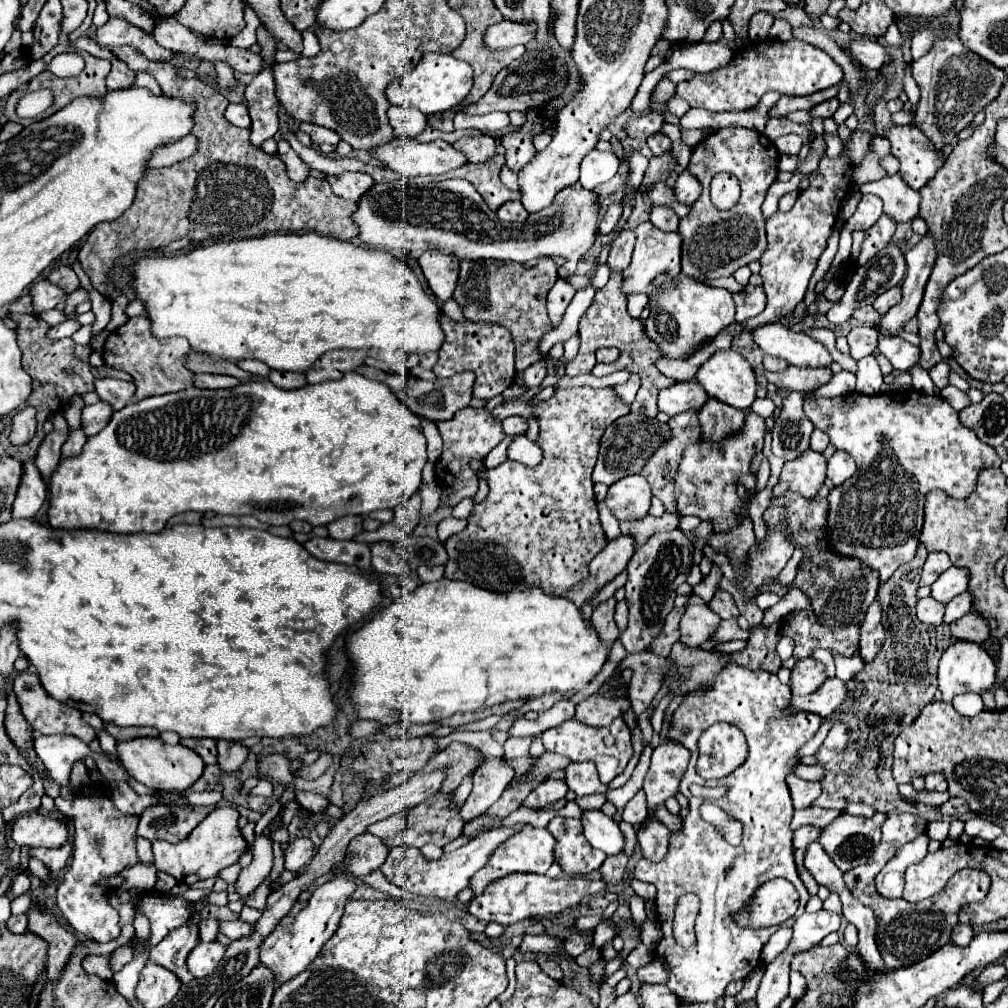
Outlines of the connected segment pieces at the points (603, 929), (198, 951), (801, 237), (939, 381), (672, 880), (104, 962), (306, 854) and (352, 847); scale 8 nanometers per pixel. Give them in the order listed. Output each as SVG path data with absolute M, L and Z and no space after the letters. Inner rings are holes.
M598 925L596 927L596 931L594 931L594 947L602 947L606 941L610 941L614 935L618 933L618 927L616 929L612 929L612 927L606 927L606 925Z
M212 941L212 943L200 943L194 947L194 951L188 957L188 969L194 977L206 977L208 971L214 971L218 961L222 959L222 953L226 953L226 945Z
M856 129L852 135L852 141L848 145L848 151L844 151L836 159L822 157L820 167L810 175L808 189L804 189L800 195L796 191L786 193L780 199L780 211L788 211L788 213L776 213L766 221L768 247L766 247L764 255L760 257L760 265L762 265L760 275L764 279L764 291L768 295L768 305L758 317L742 323L746 329L752 329L762 323L778 321L780 317L788 315L804 299L810 277L816 269L816 261L822 255L822 251L826 249L826 241L832 233L832 225L838 219L840 203L844 201L844 197L850 191L852 169L868 153L870 139L872 139L872 135L868 131ZM796 197L798 197L798 201L796 201Z
M938 363L934 365L934 369L930 369L930 379L942 389L948 387L948 365L946 363Z
M728 665L726 669L722 669L722 673L714 679L714 685L712 685L712 691L708 691L706 695L700 693L700 691L694 691L690 693L684 703L674 711L674 725L670 725L670 731L668 731L668 737L674 739L674 741L682 741L684 747L688 747L692 751L692 759L690 759L690 765L682 777L682 783L680 783L680 791L688 797L690 801L690 813L688 817L682 821L682 831L678 835L672 835L670 839L670 851L668 855L660 861L660 863L652 863L652 861L644 861L640 859L636 869L634 869L634 875L636 879L640 881L648 881L648 883L654 883L658 893L656 893L656 905L658 905L658 921L660 921L660 927L662 927L662 933L664 933L664 939L660 941L660 945L656 947L654 951L654 957L664 965L664 969L668 971L670 979L666 983L666 987L678 995L680 1003L686 1005L686 1003L706 1003L706 1001L716 1001L718 997L724 995L724 989L730 981L736 981L736 979L746 979L752 969L756 969L758 965L758 959L760 959L760 951L762 947L768 943L768 937L772 933L778 931L778 925L774 927L766 927L766 929L740 929L732 923L730 919L730 913L734 909L738 909L742 903L748 901L748 897L752 897L754 889L758 885L762 885L764 881L772 879L772 877L786 877L788 881L794 883L794 887L798 889L800 893L800 909L798 913L788 919L784 923L784 927L792 927L794 921L804 913L804 907L806 907L806 901L808 901L808 889L804 887L802 879L798 877L798 869L794 865L794 847L792 847L792 829L790 829L790 821L792 821L792 813L794 813L794 807L792 807L792 797L790 797L790 789L786 785L786 777L790 773L794 773L796 765L800 765L800 759L796 757L800 747L814 737L814 733L818 731L822 719L816 715L816 713L796 713L792 715L790 713L790 687L788 685L782 685L780 679L776 675L770 675L766 671L750 671L746 667L740 667L740 665ZM716 721L726 721L730 725L736 725L744 735L746 735L746 741L748 741L748 759L730 775L726 775L724 779L718 779L718 781L700 781L700 775L696 773L696 759L698 759L698 737L702 737L704 729L708 729L710 725L714 725ZM692 783L698 783L698 785L708 785L708 787L716 787L716 785L726 785L730 791L726 797L722 799L716 799L714 803L718 807L722 807L730 817L738 819L744 823L744 837L742 837L742 843L738 847L732 847L728 845L720 833L716 833L716 829L706 823L702 817L700 817L700 811L698 805L696 805L696 797L690 793L690 785ZM684 893L696 893L700 897L700 913L698 913L698 919L696 919L696 949L684 949L676 943L674 935L672 935L672 919L674 919L674 907L676 907L676 901L678 897L682 897Z
M88 955L82 965L84 965L86 973L94 973L94 975L104 977L104 981L110 981L110 979L112 979L112 971L110 971L110 967L108 967L108 959L110 959L110 957Z
M296 839L288 843L284 851L284 869L292 873L300 873L302 867L306 867L314 855L314 843L310 839Z
M362 833L354 837L348 845L348 861L346 871L352 877L364 877L378 869L388 855L388 847L374 837L372 833Z

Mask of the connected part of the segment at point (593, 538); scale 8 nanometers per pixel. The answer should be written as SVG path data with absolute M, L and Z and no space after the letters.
M592 387L556 391L540 405L516 399L495 407L492 416L500 421L513 415L538 419L538 445L544 451L544 461L532 469L508 459L488 471L488 497L474 507L468 527L444 543L448 551L444 577L468 581L490 591L514 591L538 585L546 593L560 595L584 581L590 573L590 561L608 543L592 491L592 469L600 437L612 421L628 411L630 405L616 399L612 389Z

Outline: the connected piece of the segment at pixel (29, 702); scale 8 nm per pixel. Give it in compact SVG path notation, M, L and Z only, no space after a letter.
M22 673L14 679L14 693L18 697L18 703L22 707L22 713L24 717L28 719L28 723L40 731L42 735L52 735L52 733L68 733L68 735L76 735L78 739L82 739L84 743L90 743L96 733L90 725L86 725L82 719L80 719L80 711L70 707L70 705L62 705L60 701L54 701L54 697L50 697L46 693L46 689L42 689L42 683L38 681L38 675L36 673Z

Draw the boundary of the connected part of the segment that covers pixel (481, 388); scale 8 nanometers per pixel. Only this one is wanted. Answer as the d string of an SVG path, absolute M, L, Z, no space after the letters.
M442 315L440 325L446 333L446 341L438 351L438 361L434 365L434 373L438 377L452 377L456 373L472 371L476 375L474 381L474 393L476 399L490 399L494 395L500 395L516 377L514 367L514 343L510 337L510 331L496 323L456 323L450 317Z

